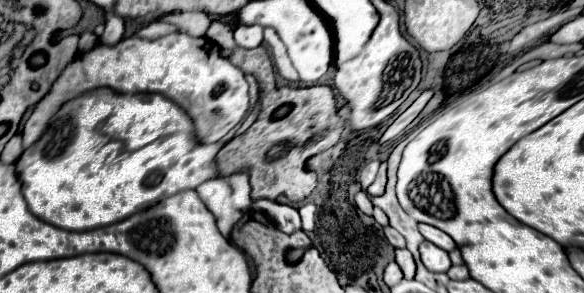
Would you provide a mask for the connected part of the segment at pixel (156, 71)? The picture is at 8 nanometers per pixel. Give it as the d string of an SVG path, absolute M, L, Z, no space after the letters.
M173 32L167 34L163 38L157 40L141 40L141 38L123 38L119 44L115 46L101 46L97 44L93 50L79 54L65 70L63 74L57 78L57 82L53 84L51 92L35 106L33 114L29 116L29 120L23 126L23 148L29 148L29 144L33 144L33 140L37 140L37 136L41 134L41 130L45 130L45 124L49 122L49 116L53 116L53 112L57 112L57 108L65 102L71 100L73 96L79 96L81 92L99 88L99 86L107 86L119 92L159 92L163 96L167 96L169 100L173 100L177 106L181 106L193 120L195 124L195 134L197 140L201 144L213 144L217 140L221 140L227 132L231 132L247 114L249 110L249 84L243 76L243 72L233 66L227 58L221 56L221 48L211 42L209 38L201 36L201 38L193 38L189 34L183 32Z

